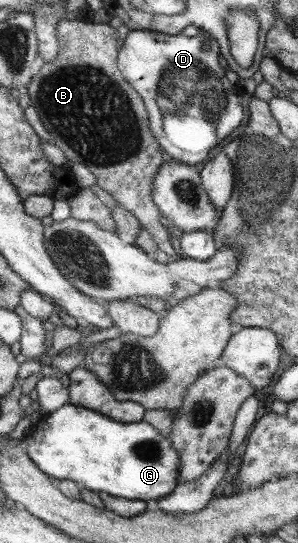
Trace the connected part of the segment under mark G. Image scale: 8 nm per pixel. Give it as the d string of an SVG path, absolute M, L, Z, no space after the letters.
M66 403L58 410L44 414L44 417L35 424L34 429L23 437L21 443L29 460L46 476L58 480L71 480L82 489L99 494L106 493L128 500L158 500L171 494L178 483L178 453L167 437L163 437L144 420L124 424L121 421L110 420L110 417L102 416L92 409Z

